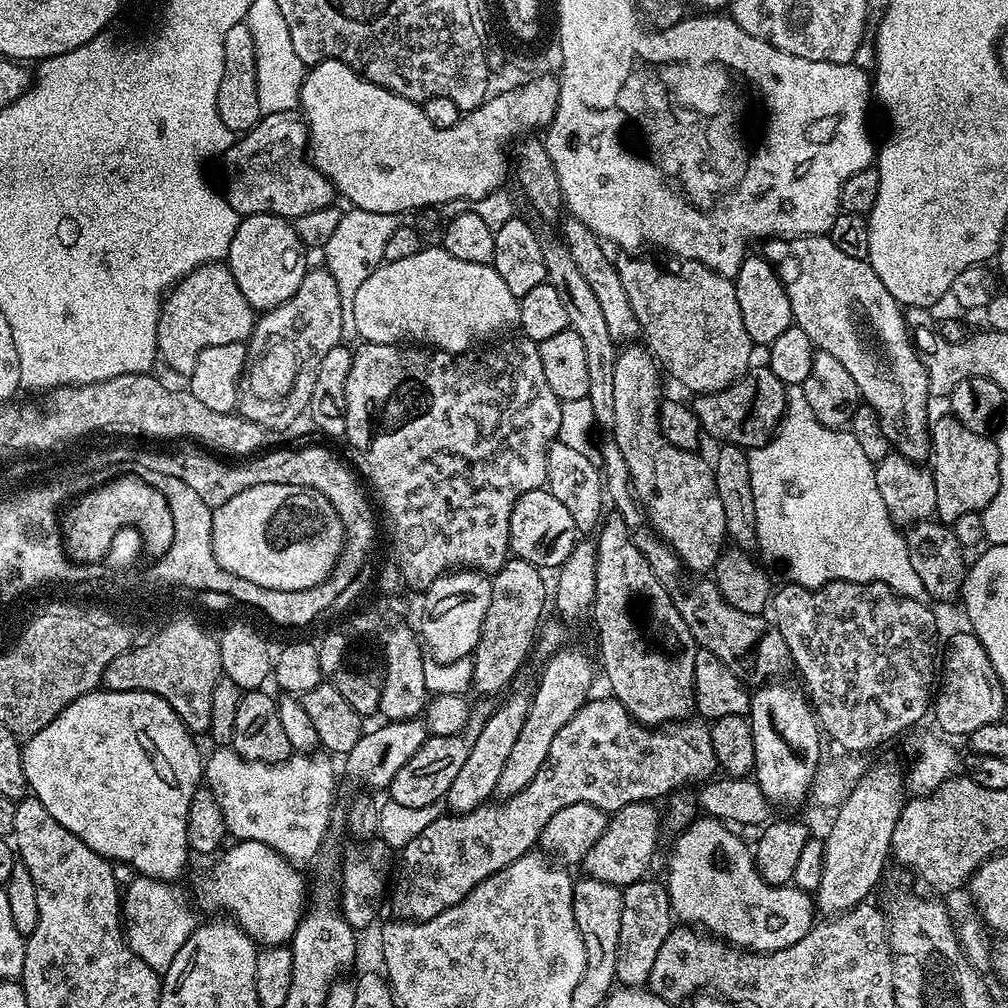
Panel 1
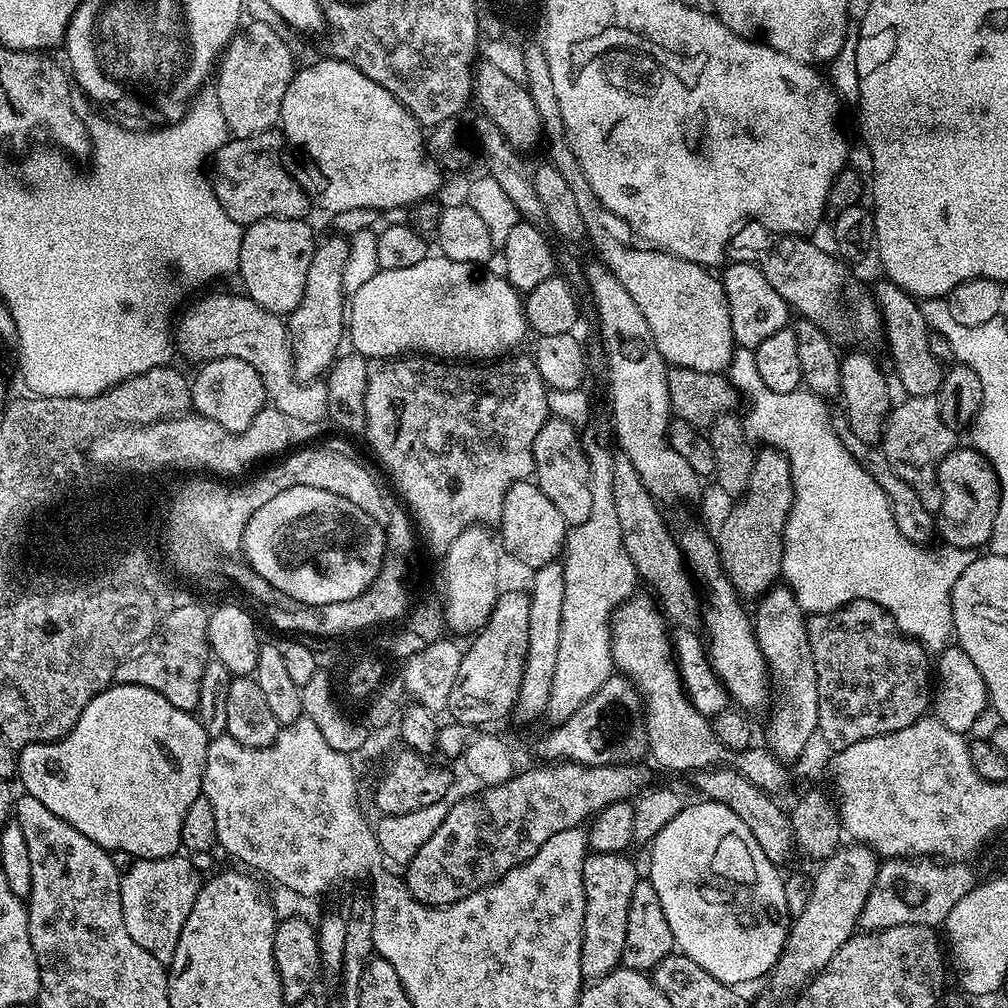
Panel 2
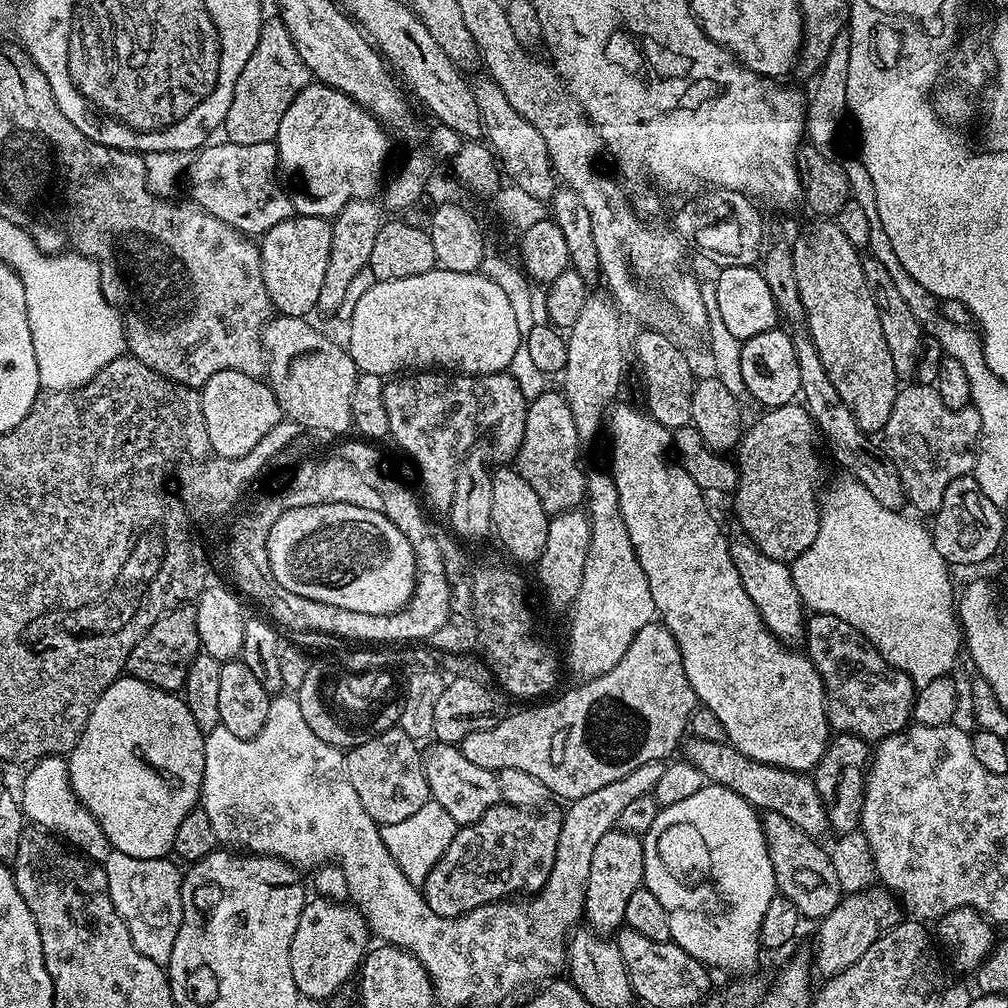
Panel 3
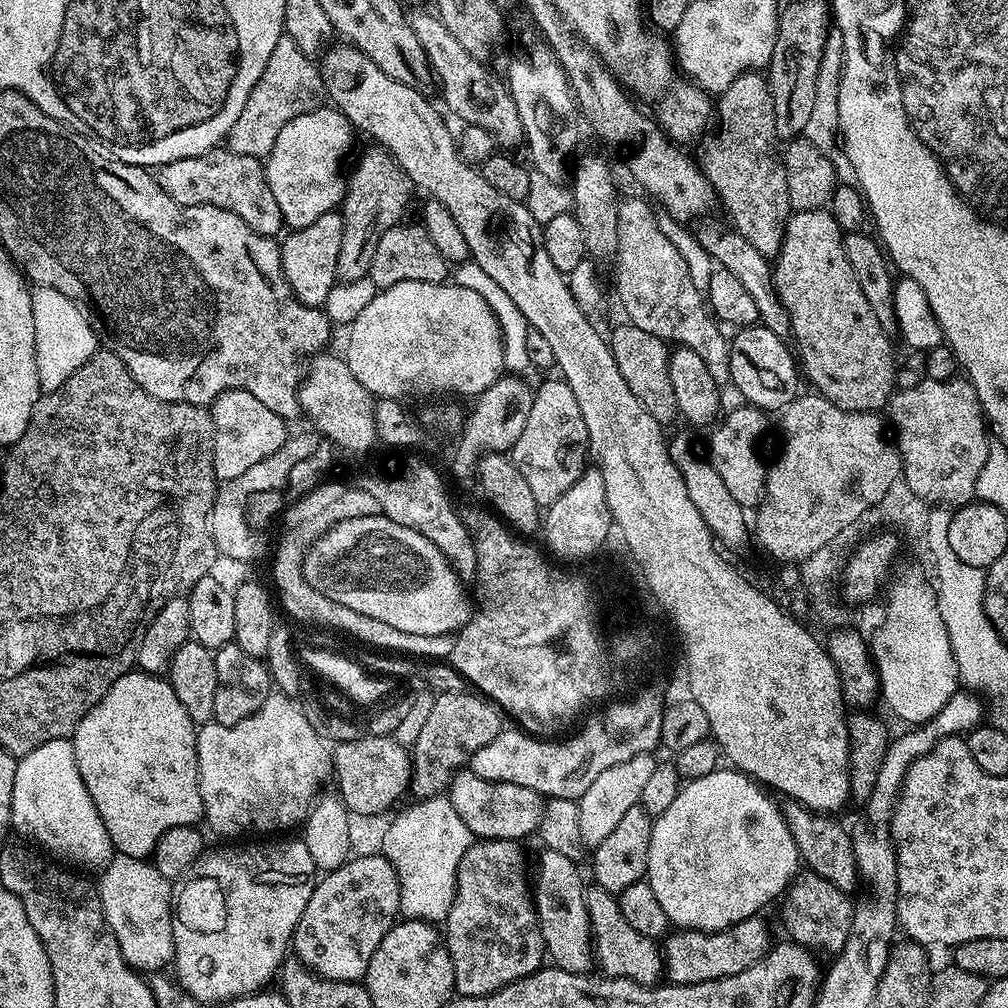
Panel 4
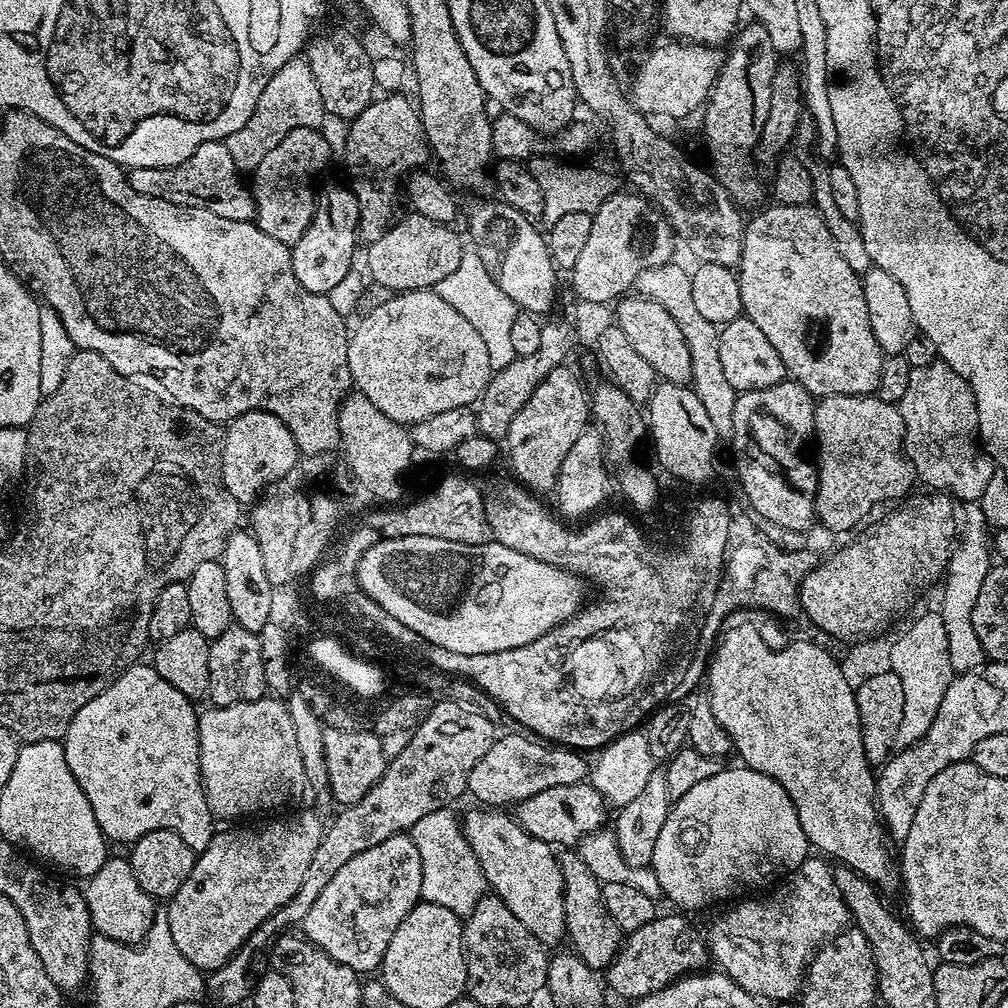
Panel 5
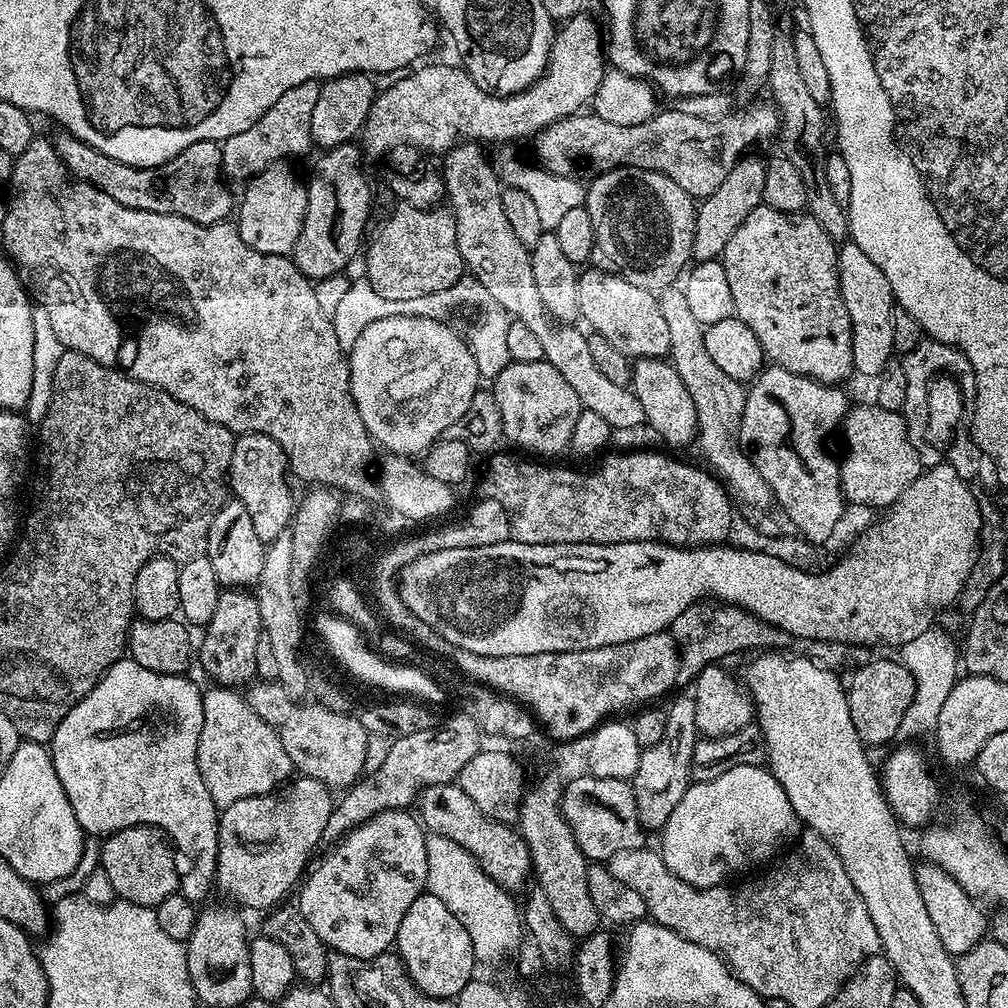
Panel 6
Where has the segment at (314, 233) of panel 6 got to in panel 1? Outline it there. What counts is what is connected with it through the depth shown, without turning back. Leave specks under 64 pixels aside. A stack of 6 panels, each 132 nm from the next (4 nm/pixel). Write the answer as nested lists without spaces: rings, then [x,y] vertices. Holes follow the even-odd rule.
[[[259,212],[256,216],[245,216],[234,230],[230,250],[226,257],[227,275],[238,282],[238,290],[253,305],[275,306],[286,302],[298,290],[302,282],[305,245],[301,233],[291,228],[282,216],[272,216],[269,212]]]

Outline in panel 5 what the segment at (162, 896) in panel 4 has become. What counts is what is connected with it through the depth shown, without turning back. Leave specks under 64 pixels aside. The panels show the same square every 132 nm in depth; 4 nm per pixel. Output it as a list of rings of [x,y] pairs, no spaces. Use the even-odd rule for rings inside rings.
[[[108,857],[87,881],[84,893],[90,910],[92,927],[99,934],[120,943],[137,945],[148,932],[156,909],[155,899],[146,894],[134,878],[129,859]]]

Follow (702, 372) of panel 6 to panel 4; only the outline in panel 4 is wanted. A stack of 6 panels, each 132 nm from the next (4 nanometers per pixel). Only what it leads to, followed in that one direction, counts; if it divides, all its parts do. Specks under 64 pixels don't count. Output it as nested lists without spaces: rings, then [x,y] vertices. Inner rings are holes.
[[[621,199],[618,204],[618,242],[614,253],[616,296],[628,315],[625,317],[638,326],[638,330],[646,330],[646,334],[654,334],[662,341],[694,350],[694,354],[706,362],[706,370],[710,370],[714,382],[727,385],[730,374],[729,341],[726,336],[724,340],[720,333],[721,325],[712,315],[701,289],[700,292],[696,289],[683,254],[660,229],[659,222],[648,209],[649,201],[644,200]]]

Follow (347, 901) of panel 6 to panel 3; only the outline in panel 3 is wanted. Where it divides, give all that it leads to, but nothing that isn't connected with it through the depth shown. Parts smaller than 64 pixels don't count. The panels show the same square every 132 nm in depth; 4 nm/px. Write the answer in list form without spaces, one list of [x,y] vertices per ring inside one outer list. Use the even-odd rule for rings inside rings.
[[[313,899],[305,903],[298,918],[298,930],[294,930],[294,942],[290,942],[290,970],[294,973],[294,986],[298,986],[305,1001],[328,1002],[364,963],[370,933],[364,915],[351,903]]]

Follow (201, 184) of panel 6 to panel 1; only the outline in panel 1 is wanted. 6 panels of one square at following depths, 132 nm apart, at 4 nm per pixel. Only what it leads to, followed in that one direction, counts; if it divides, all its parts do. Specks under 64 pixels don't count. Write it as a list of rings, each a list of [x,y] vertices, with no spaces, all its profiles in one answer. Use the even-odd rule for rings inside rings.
[[[283,112],[265,115],[224,153],[222,195],[237,216],[269,212],[272,216],[305,218],[334,204],[332,183],[311,164],[306,155],[306,136],[301,131],[301,121],[294,117]]]

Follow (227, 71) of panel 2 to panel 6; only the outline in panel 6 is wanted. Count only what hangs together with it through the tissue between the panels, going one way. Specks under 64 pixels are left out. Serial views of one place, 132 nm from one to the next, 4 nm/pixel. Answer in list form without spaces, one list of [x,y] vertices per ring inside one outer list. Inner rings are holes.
[[[315,80],[302,82],[302,86],[290,86],[254,126],[242,130],[242,134],[234,134],[220,144],[222,154],[221,173],[229,181],[247,182],[272,164],[291,161],[291,156],[304,156],[313,151],[312,135],[310,134],[310,118],[314,114],[314,106],[318,103],[320,84]]]

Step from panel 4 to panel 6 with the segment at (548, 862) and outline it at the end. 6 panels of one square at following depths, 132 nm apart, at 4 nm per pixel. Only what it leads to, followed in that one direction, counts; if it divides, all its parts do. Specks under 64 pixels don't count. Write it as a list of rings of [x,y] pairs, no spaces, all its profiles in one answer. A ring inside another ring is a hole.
[[[459,783],[427,785],[420,791],[419,804],[418,819],[431,835],[458,842],[458,846],[465,848],[486,870],[486,874],[490,874],[490,878],[509,892],[516,894],[519,888],[529,887],[533,875],[532,859],[524,837],[511,823],[487,816],[474,804],[474,798],[460,788]]]

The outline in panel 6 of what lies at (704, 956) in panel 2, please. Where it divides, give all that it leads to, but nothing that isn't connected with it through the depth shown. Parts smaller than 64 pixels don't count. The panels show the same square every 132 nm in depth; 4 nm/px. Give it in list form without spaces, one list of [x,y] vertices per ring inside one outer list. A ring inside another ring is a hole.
[[[734,766],[734,770],[726,770],[726,774],[718,774],[718,778],[714,778],[710,782],[693,782],[689,784],[686,794],[682,794],[682,802],[678,802],[678,806],[674,806],[674,814],[670,814],[670,818],[666,822],[666,826],[659,833],[660,845],[658,851],[660,857],[666,862],[666,866],[674,873],[678,874],[678,878],[682,878],[682,882],[690,882],[690,886],[695,888],[714,888],[725,883],[727,876],[732,876],[735,872],[744,872],[747,868],[752,868],[755,864],[760,864],[763,860],[768,860],[783,844],[791,845],[793,841],[799,837],[802,831],[800,819],[796,817],[794,806],[790,806],[790,798],[786,798],[786,790],[782,790],[782,786],[773,778],[771,771],[764,766]]]

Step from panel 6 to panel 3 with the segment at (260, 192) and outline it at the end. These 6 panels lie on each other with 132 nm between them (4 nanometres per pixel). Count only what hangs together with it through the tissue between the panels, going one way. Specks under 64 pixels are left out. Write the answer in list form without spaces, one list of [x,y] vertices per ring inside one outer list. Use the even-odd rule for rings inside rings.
[[[309,82],[298,94],[298,98],[294,98],[294,102],[290,102],[290,110],[286,110],[286,114],[282,114],[282,126],[278,126],[278,134],[274,141],[278,157],[278,168],[286,177],[286,184],[292,197],[293,209],[302,216],[335,218],[351,200],[367,200],[375,197],[377,195],[375,192],[378,191],[377,193],[379,193],[382,188],[380,179],[384,176],[384,159],[388,156],[388,139],[390,139],[390,136],[384,125],[376,117],[369,114],[358,102],[354,102],[349,96],[334,90],[330,86],[319,82]]]

